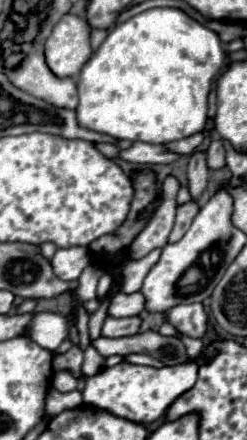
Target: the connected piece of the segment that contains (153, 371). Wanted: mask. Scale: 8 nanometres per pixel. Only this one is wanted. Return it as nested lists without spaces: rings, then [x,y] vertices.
[[[121,362],[113,368],[103,368],[95,376],[87,378],[87,386],[83,390],[83,402],[101,410],[107,410],[119,418],[147,424],[161,420],[169,404],[179,398],[183,392],[193,388],[197,380],[198,366],[195,363],[177,364],[177,366],[135,366]]]

